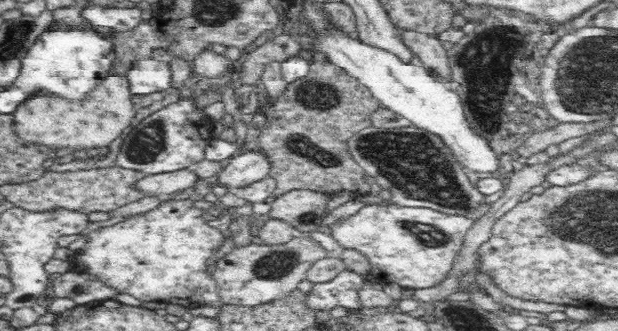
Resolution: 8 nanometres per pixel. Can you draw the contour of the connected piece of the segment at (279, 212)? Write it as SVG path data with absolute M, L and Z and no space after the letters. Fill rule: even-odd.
M293 190L275 198L268 215L295 227L298 234L317 231L328 196L315 190Z

